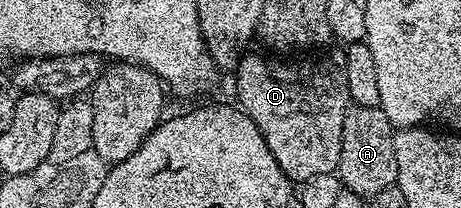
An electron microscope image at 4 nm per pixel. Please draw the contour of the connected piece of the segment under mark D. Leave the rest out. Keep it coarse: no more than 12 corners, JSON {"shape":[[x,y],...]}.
{"shape":[[243,54],[237,106],[291,181],[335,173],[343,56]]}

